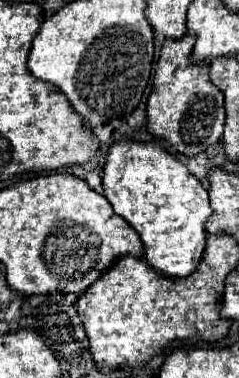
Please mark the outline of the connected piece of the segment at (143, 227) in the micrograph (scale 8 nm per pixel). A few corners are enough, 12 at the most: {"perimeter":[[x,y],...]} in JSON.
{"perimeter":[[113,144],[103,190],[169,278],[195,272],[209,196],[157,144]]}

